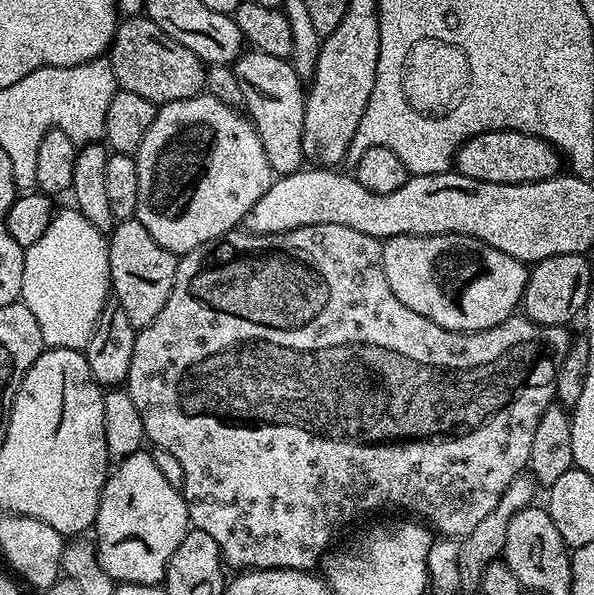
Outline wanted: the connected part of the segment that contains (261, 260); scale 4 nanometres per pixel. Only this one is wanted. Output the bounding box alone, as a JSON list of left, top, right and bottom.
[127,223,571,570]

